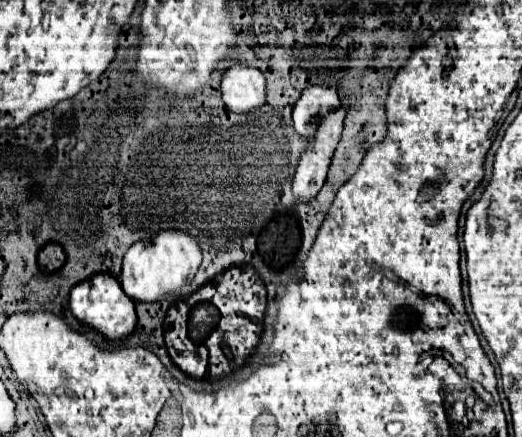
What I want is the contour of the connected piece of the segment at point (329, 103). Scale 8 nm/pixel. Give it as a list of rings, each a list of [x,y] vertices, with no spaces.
[[[310,86],[302,92],[298,104],[294,106],[294,130],[298,136],[310,140],[318,130],[318,120],[330,114],[334,108],[340,106],[340,98],[336,88],[324,86]]]

